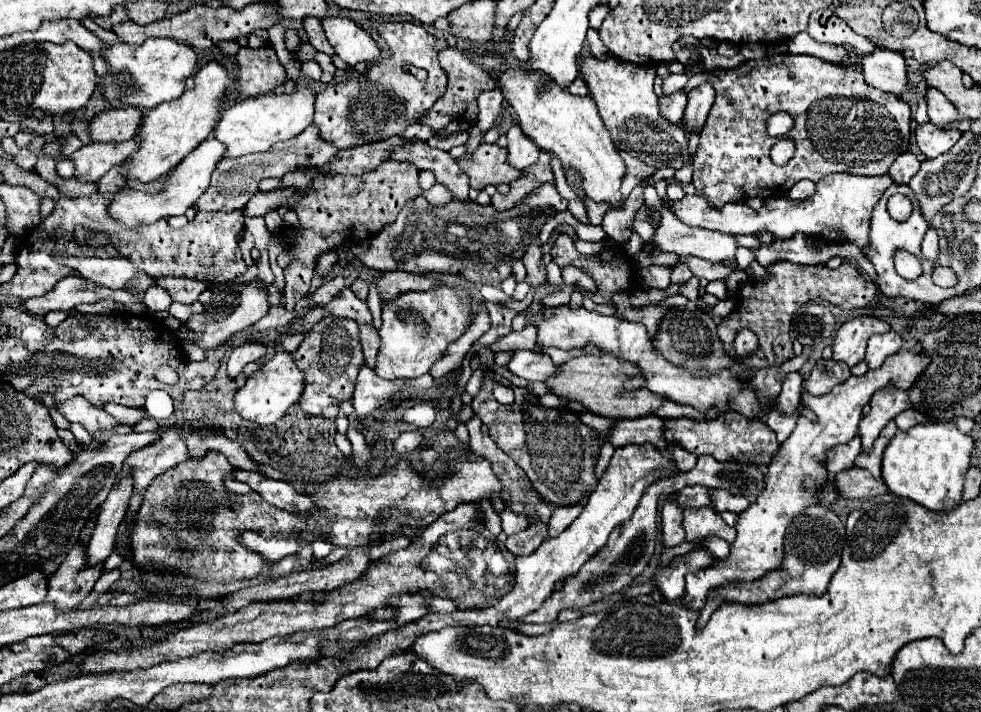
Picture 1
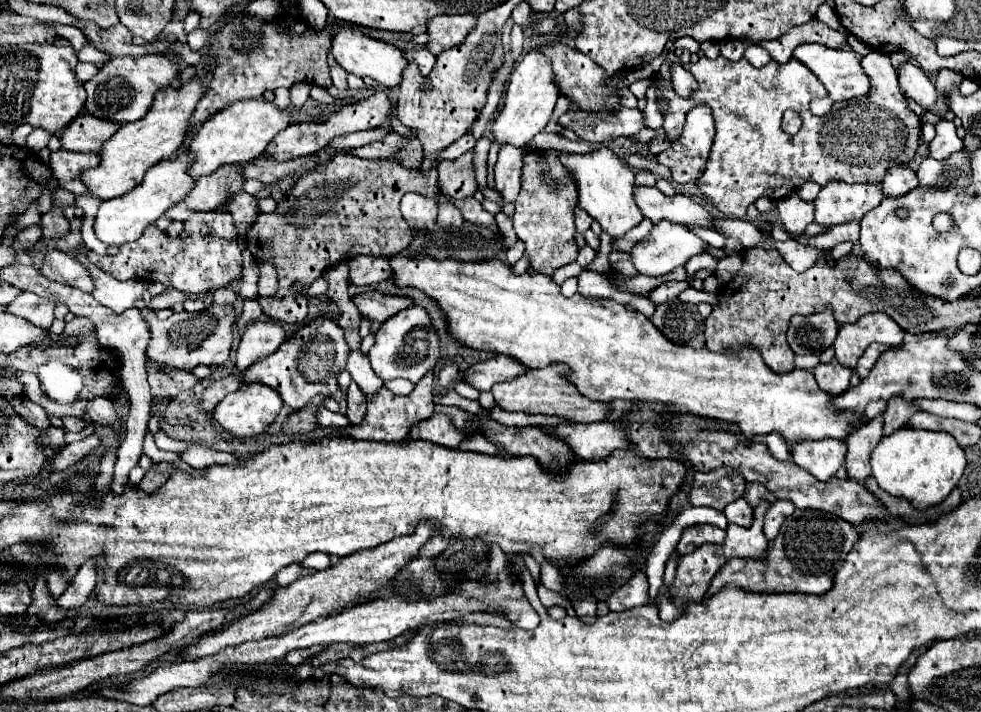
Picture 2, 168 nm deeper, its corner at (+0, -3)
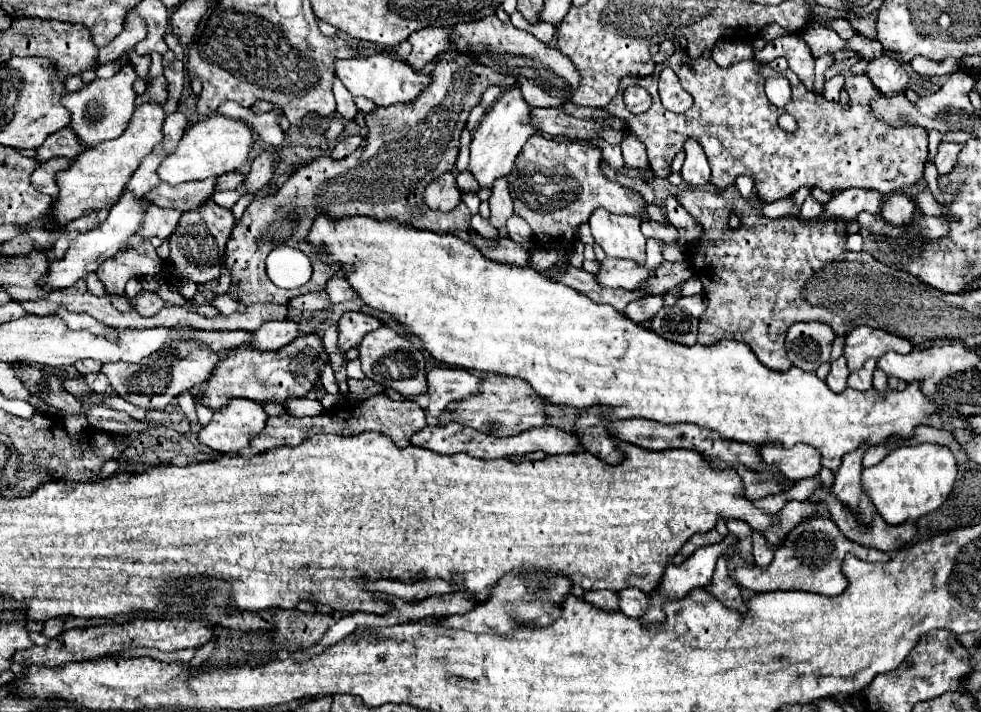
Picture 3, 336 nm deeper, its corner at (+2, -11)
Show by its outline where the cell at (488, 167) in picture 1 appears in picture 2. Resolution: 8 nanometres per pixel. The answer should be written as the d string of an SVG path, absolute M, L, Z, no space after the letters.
M472 152L462 154L456 160L442 160L438 164L438 186L442 194L458 200L476 192L476 176L472 166Z

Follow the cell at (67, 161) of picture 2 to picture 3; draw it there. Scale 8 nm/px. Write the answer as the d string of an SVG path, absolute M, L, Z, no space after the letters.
M52 158L48 162L42 162L34 174L32 174L32 184L36 186L36 190L40 190L42 194L48 194L52 198L58 196L58 184L56 184L56 174L66 170L70 166L68 158Z

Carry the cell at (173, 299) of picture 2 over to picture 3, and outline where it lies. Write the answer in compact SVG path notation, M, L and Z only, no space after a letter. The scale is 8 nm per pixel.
M140 292L140 296L136 298L136 302L132 302L132 306L136 308L138 314L142 316L154 316L158 314L166 304L162 302L162 298L156 292Z

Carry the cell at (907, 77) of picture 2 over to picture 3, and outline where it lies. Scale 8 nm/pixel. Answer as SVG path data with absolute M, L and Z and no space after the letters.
M878 56L870 60L866 76L888 98L892 98L892 94L904 94L912 86L912 80L902 62L888 56Z

